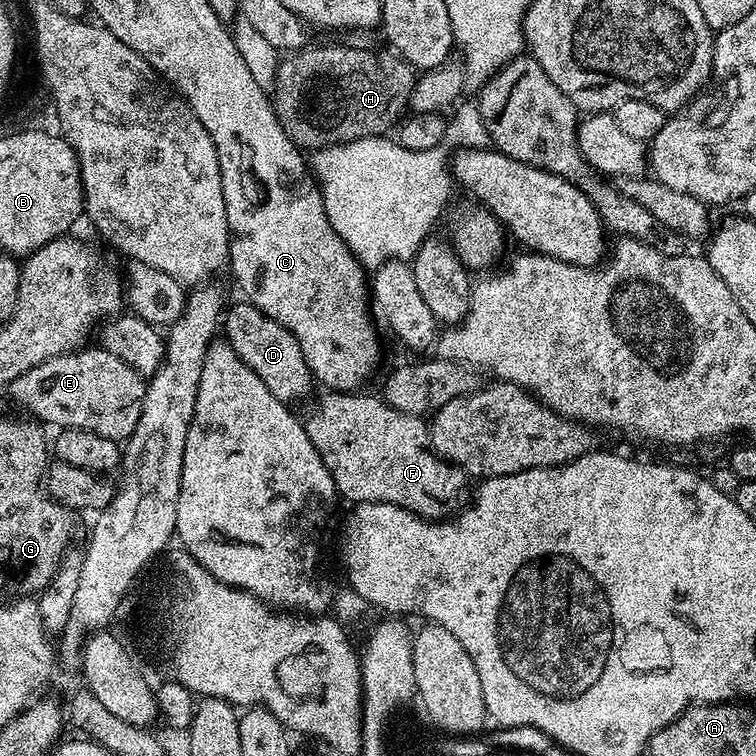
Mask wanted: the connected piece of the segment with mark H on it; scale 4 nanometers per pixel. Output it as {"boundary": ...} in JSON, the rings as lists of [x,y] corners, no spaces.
{"boundary":[[[320,44],[317,48],[305,46],[285,55],[276,71],[276,117],[290,139],[305,149],[328,148],[363,136],[385,135],[389,131],[387,128],[405,115],[412,99],[412,87],[416,85],[418,76],[406,61],[387,51],[376,52],[372,48],[354,48],[344,44]]]}

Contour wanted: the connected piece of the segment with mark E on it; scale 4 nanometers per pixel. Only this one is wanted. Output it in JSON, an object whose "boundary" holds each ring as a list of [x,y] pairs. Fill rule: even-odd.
{"boundary":[[[85,346],[50,358],[26,370],[26,374],[18,374],[18,378],[7,385],[6,392],[28,411],[25,413],[45,425],[56,424],[57,429],[90,430],[102,434],[102,438],[124,442],[132,435],[134,426],[138,426],[145,387],[145,377],[122,362],[122,358],[99,346]]]}

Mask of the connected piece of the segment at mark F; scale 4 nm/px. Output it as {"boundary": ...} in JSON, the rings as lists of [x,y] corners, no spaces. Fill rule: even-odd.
{"boundary":[[[331,390],[325,391],[323,393],[325,396],[321,398],[320,401],[317,402],[316,405],[313,406],[312,409],[308,412],[308,417],[305,415],[303,417],[302,423],[304,425],[304,429],[306,430],[306,434],[310,438],[310,442],[314,442],[314,450],[318,450],[318,454],[322,458],[322,462],[326,462],[326,470],[330,470],[330,478],[334,478],[334,486],[336,487],[337,493],[341,497],[344,496],[348,500],[352,500],[351,503],[353,505],[357,504],[369,504],[370,502],[382,502],[383,504],[397,504],[398,506],[402,506],[406,510],[410,510],[413,512],[416,516],[423,516],[425,520],[442,520],[445,518],[452,518],[455,517],[456,513],[461,511],[469,503],[470,500],[470,488],[468,492],[468,483],[470,483],[470,477],[467,472],[464,471],[464,469],[459,468],[457,464],[450,464],[447,460],[444,459],[443,456],[436,455],[435,452],[432,451],[431,447],[429,447],[430,444],[430,428],[427,423],[421,417],[415,416],[414,414],[410,414],[409,412],[403,412],[402,410],[398,410],[394,406],[390,406],[387,404],[387,402],[382,399],[379,395],[376,396],[360,396],[364,394],[357,394],[356,392],[334,392]]]}

